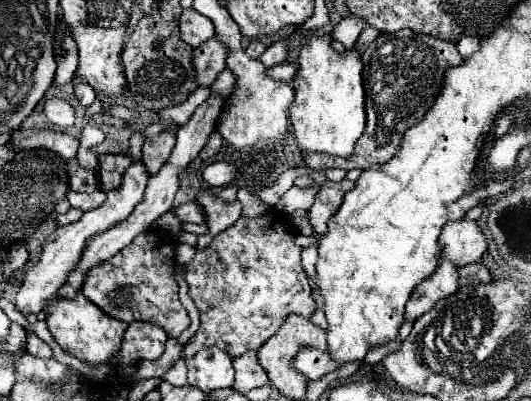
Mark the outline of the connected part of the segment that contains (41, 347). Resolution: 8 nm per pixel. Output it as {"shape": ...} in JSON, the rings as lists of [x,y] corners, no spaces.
{"shape":[[[26,330],[27,332],[27,348],[26,351],[33,356],[40,357],[42,359],[48,359],[52,355],[52,349],[44,341],[38,338],[33,332]]]}

